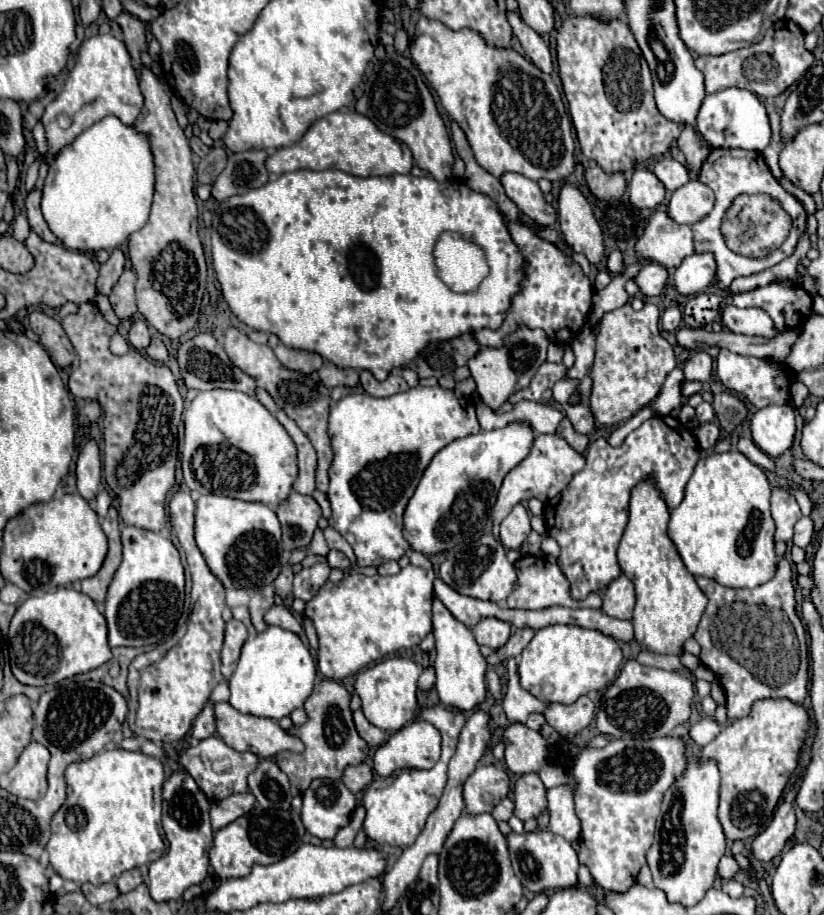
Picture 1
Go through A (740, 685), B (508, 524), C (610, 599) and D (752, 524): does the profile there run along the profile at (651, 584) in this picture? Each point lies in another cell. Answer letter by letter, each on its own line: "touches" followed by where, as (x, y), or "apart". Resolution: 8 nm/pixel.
A: touches (705, 606)
B: apart
C: touches (634, 592)
D: touches (677, 548)

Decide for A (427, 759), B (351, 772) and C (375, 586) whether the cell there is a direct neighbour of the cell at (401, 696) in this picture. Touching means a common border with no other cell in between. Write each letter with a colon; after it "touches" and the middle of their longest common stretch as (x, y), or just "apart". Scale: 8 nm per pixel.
A: touches (398, 729)
B: apart
C: touches (374, 662)

